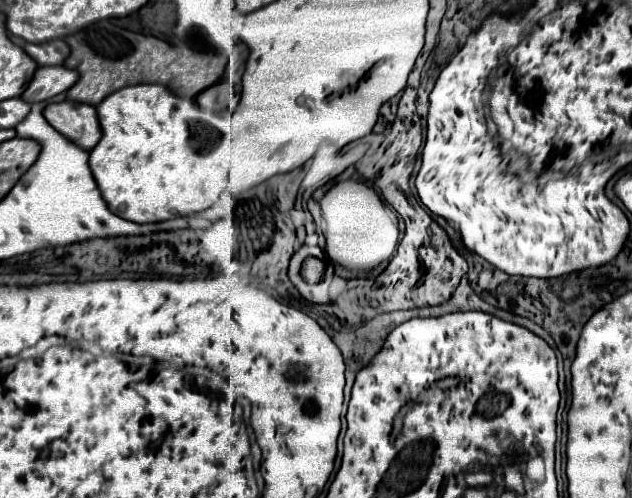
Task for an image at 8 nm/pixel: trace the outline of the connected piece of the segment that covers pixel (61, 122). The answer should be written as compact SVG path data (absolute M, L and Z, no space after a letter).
M74 101L50 103L44 109L44 117L58 133L68 137L82 149L90 151L102 137L98 115L92 105Z

